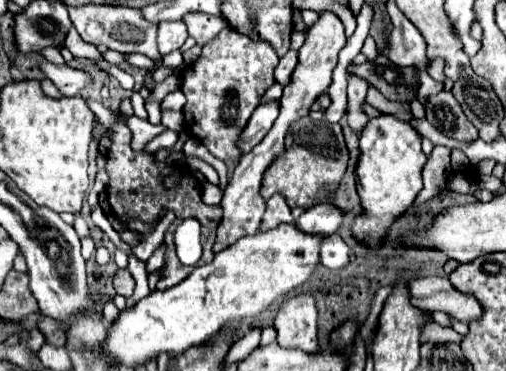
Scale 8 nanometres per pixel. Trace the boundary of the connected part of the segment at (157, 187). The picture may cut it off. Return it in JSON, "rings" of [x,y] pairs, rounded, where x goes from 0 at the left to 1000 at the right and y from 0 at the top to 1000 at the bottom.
{"rings":[[[231,332],[219,342],[223,353],[223,396],[219,407],[211,412],[211,461],[219,472],[219,488],[215,488],[215,504],[211,504],[211,520],[219,526],[219,558],[223,558],[223,574],[243,590],[243,601],[251,601],[251,590],[283,590],[283,596],[298,596],[310,585],[310,569],[314,563],[342,563],[350,590],[346,601],[330,617],[326,628],[326,655],[330,655],[330,682],[326,682],[326,714],[318,725],[318,747],[314,747],[314,763],[310,763],[310,779],[334,779],[350,763],[358,763],[377,730],[381,720],[366,720],[354,698],[350,698],[350,682],[346,682],[346,655],[342,655],[342,633],[346,633],[346,617],[358,606],[362,590],[370,585],[385,585],[393,601],[397,601],[397,655],[401,655],[401,671],[409,666],[421,666],[425,655],[425,612],[437,590],[437,553],[405,553],[397,542],[397,493],[381,477],[377,461],[366,461],[358,472],[358,493],[350,509],[326,509],[322,493],[314,493],[314,456],[326,461],[326,472],[334,466],[334,456],[326,456],[326,439],[306,439],[302,434],[302,418],[279,407],[279,412],[267,412],[255,385],[259,385],[259,353],[251,348],[251,337],[243,332]]]}

